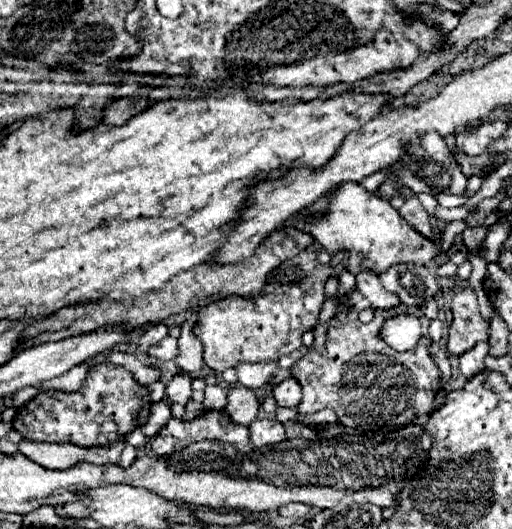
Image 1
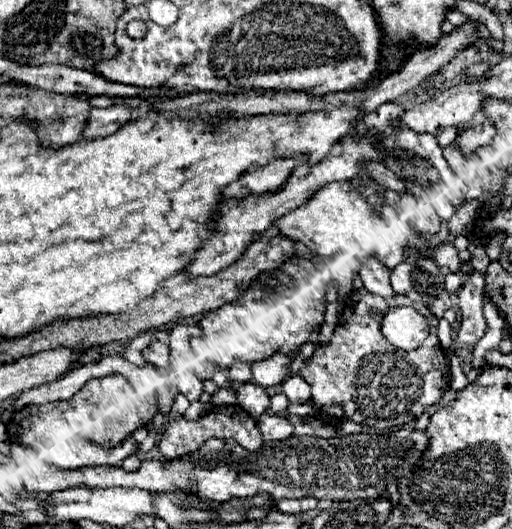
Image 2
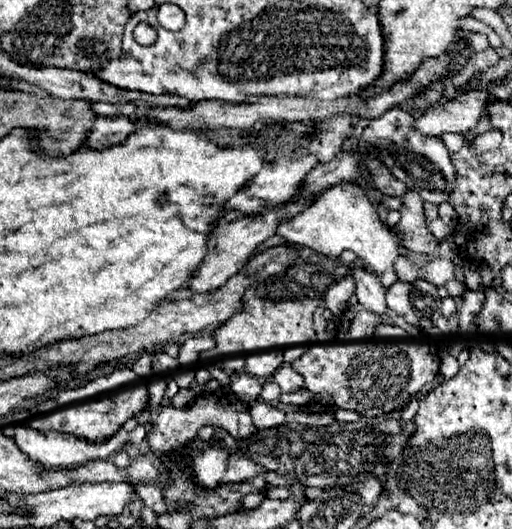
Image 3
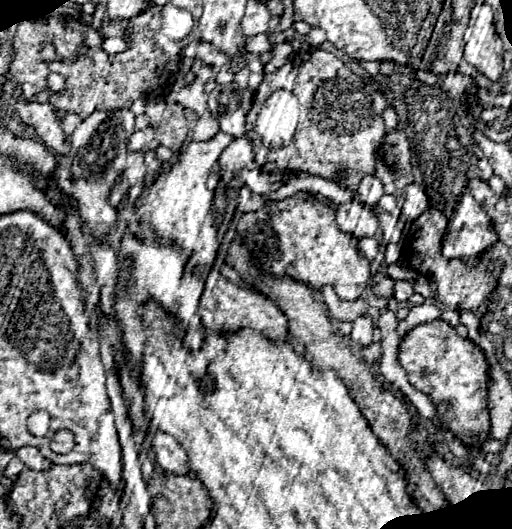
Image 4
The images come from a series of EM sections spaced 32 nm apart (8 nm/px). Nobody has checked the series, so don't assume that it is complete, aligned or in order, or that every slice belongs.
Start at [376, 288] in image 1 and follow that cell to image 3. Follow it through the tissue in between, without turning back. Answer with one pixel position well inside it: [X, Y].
[370, 291]

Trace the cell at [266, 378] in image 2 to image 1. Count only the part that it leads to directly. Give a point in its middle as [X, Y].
[254, 376]

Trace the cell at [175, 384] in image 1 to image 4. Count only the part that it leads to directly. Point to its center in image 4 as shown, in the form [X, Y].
[402, 291]

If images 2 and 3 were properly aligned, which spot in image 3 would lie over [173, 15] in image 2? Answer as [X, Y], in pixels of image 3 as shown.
[181, 18]

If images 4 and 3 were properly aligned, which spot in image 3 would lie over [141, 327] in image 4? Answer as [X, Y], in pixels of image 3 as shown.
[232, 150]

